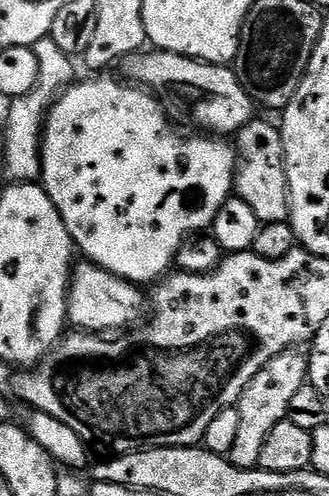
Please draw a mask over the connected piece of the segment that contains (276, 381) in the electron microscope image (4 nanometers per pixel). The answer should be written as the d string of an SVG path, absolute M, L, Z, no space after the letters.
M289 349L274 357L246 385L240 402L236 407L238 413L238 433L234 440L234 449L230 456L234 465L239 467L259 467L262 457L262 445L266 445L266 437L270 437L270 429L288 418L290 400L294 393L306 385L309 378L308 355L300 349Z

